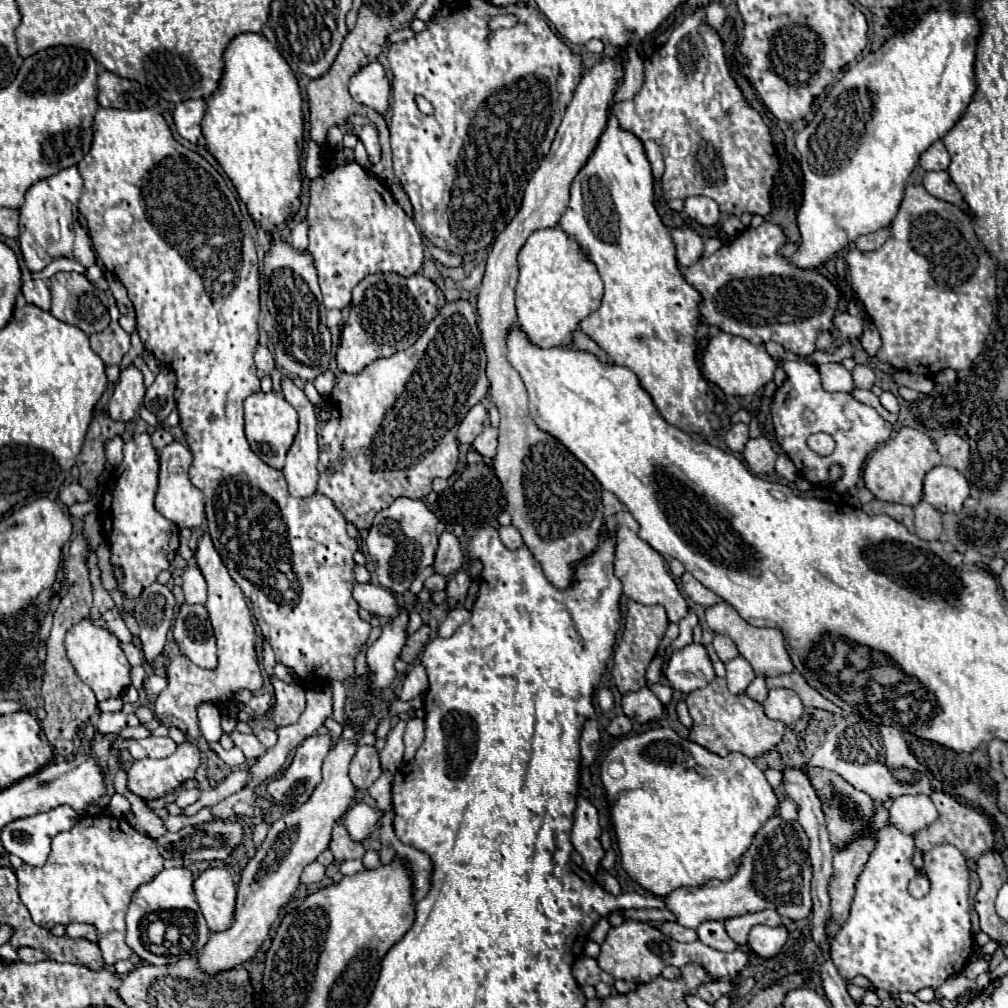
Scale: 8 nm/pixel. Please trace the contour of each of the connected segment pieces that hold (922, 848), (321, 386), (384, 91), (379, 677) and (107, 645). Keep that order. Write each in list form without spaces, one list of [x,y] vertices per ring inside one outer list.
[[[938,795],[938,813],[940,817],[936,819],[936,823],[932,823],[930,827],[914,833],[914,843],[917,852],[912,857],[912,864],[920,869],[920,875],[926,875],[923,870],[923,853],[930,851],[936,845],[942,843],[950,843],[954,847],[958,847],[966,859],[976,861],[982,853],[986,853],[988,849],[992,849],[994,845],[994,833],[992,833],[992,821],[984,815],[978,813],[974,809],[968,809],[964,805],[960,805],[956,799],[952,799],[950,795]]]
[[[324,371],[324,373],[320,373],[316,379],[314,379],[314,387],[316,387],[316,391],[320,393],[320,395],[328,395],[330,393],[330,389],[334,387],[334,381],[336,381],[336,377],[330,373],[330,371]]]
[[[378,61],[368,63],[350,79],[350,95],[354,101],[364,103],[378,113],[386,113],[390,99],[390,83],[384,67]]]
[[[404,609],[394,621],[388,621],[382,627],[382,635],[368,649],[368,667],[372,671],[372,685],[378,691],[388,687],[396,676],[394,664],[402,651],[402,645],[406,643],[406,621],[408,609]]]
[[[80,621],[66,633],[64,647],[70,665],[76,669],[76,675],[94,691],[98,701],[118,697],[124,687],[130,685],[130,665],[118,647],[118,639],[106,629],[94,627],[90,621]]]

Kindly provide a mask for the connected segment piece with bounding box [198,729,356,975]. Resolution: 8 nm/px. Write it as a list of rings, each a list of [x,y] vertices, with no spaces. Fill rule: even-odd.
[[[344,729],[342,737],[330,749],[324,761],[322,781],[314,789],[312,797],[304,805],[288,811],[284,817],[270,825],[268,837],[240,875],[236,893],[236,913],[232,925],[224,931],[210,933],[206,947],[198,953],[198,969],[202,973],[214,975],[220,971],[230,971],[238,965],[244,965],[256,955],[256,951],[268,937],[270,927],[280,913],[280,907],[284,907],[290,901],[296,887],[300,885],[298,879],[302,869],[308,863],[312,863],[322,851],[328,849],[332,825],[346,813],[346,809],[354,801],[356,789],[348,777],[348,765],[354,751],[354,729]]]

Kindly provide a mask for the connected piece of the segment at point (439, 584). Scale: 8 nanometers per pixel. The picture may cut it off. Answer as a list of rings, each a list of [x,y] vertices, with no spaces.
[[[432,575],[424,581],[424,589],[428,589],[428,593],[436,593],[440,589],[446,587],[446,579],[442,575]]]

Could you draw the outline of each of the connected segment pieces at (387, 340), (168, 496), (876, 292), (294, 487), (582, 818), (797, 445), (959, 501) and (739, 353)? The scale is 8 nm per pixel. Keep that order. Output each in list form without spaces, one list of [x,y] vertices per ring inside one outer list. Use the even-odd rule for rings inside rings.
[[[374,273],[364,277],[354,287],[350,315],[342,327],[336,351],[338,369],[344,373],[360,373],[376,359],[390,357],[396,351],[406,349],[434,319],[440,301],[440,289],[422,273],[416,273],[414,277],[398,277],[396,273]]]
[[[172,441],[170,445],[158,451],[158,457],[160,457],[160,473],[158,473],[158,491],[156,491],[156,511],[166,519],[170,519],[172,523],[176,523],[180,529],[182,527],[198,529],[204,523],[206,513],[204,513],[202,491],[196,489],[188,479],[192,453],[182,443]]]
[[[908,185],[900,211],[890,225],[890,239],[886,245],[874,253],[858,253],[856,249],[850,249],[846,263],[852,289],[882,337],[882,347],[876,353],[882,363],[932,379],[944,369],[968,369],[982,353],[994,321],[992,303],[996,299],[996,263],[978,239],[972,219],[958,207],[932,197],[922,185]]]
[[[288,377],[282,379],[282,391],[284,391],[284,399],[298,411],[298,417],[300,417],[300,429],[296,433],[296,439],[286,455],[286,465],[282,469],[286,481],[288,481],[288,491],[290,495],[298,497],[298,499],[306,499],[310,495],[316,493],[316,483],[318,483],[318,445],[316,445],[316,425],[318,425],[318,419],[316,419],[316,411],[314,411],[314,405],[308,401],[308,397],[304,395],[302,389],[298,389]]]
[[[578,797],[578,807],[574,811],[574,827],[570,833],[570,841],[574,849],[582,855],[584,867],[588,873],[596,875],[596,867],[600,859],[604,857],[604,849],[600,845],[600,823],[598,823],[598,811],[596,807],[584,799]]]
[[[784,361],[782,367],[788,373],[788,379],[784,381],[782,387],[776,389],[774,399],[772,399],[772,419],[774,419],[778,445],[792,459],[798,473],[806,481],[810,481],[814,485],[824,485],[824,487],[832,485],[840,493],[852,489],[860,477],[864,459],[868,457],[870,451],[874,451],[880,443],[884,443],[890,437],[892,425],[888,421],[884,421],[876,413],[876,409],[856,401],[850,393],[828,393],[828,391],[824,391],[814,365],[798,363],[798,361]],[[804,409],[812,409],[812,413],[816,417],[816,421],[812,425],[806,425],[802,421]],[[818,431],[828,433],[836,441],[836,449],[828,457],[814,453],[806,443],[806,439]],[[832,463],[840,463],[844,469],[842,479],[836,483],[830,483],[830,477],[828,477],[828,469]]]
[[[946,465],[934,467],[924,479],[924,501],[942,513],[960,513],[968,493],[968,479]]]
[[[714,335],[708,339],[702,355],[702,375],[718,385],[726,395],[754,395],[758,389],[762,389],[768,381],[774,379],[774,369],[776,363],[774,359],[766,353],[764,345],[754,345],[742,337],[734,337],[734,335]]]

